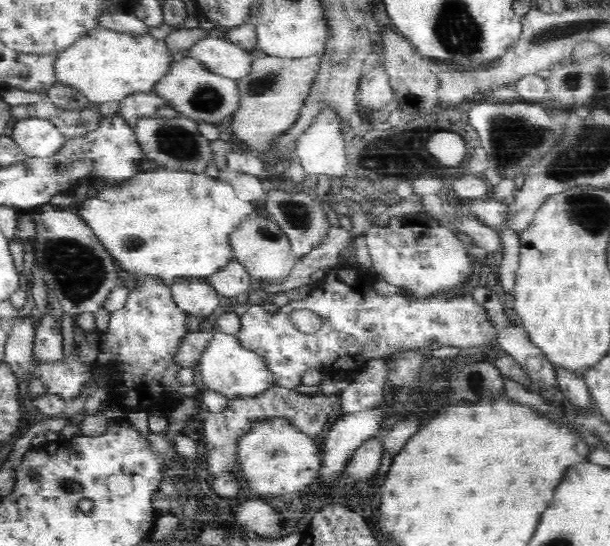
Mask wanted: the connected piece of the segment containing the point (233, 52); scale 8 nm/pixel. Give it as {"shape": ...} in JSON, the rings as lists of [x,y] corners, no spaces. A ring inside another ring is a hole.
{"shape":[[[218,37],[201,39],[190,51],[191,56],[204,63],[209,71],[232,81],[251,75],[251,68],[256,60],[245,49]]]}

